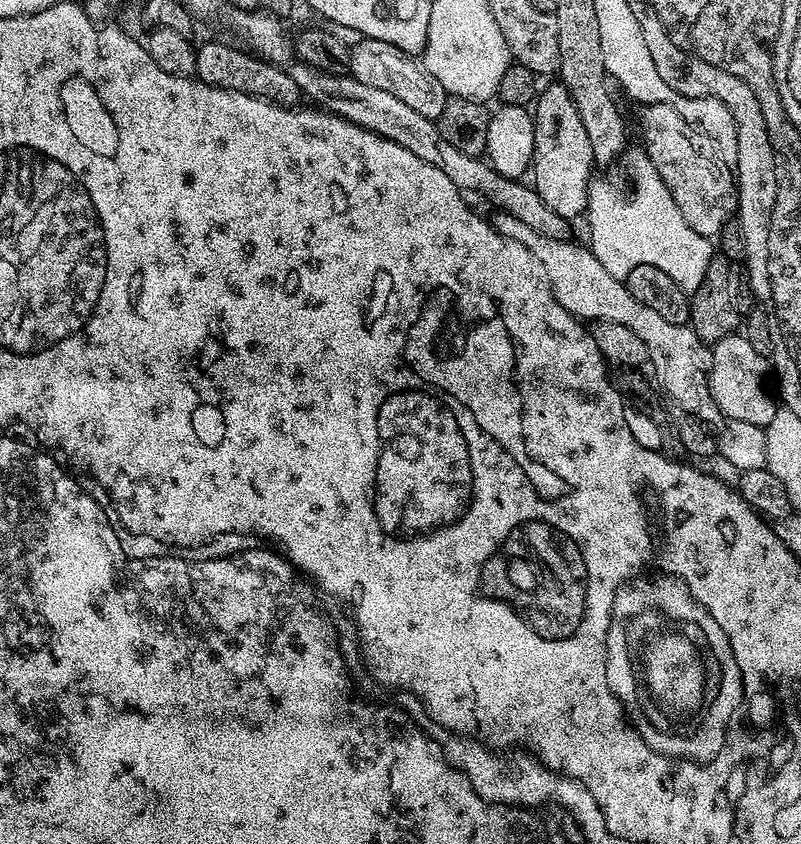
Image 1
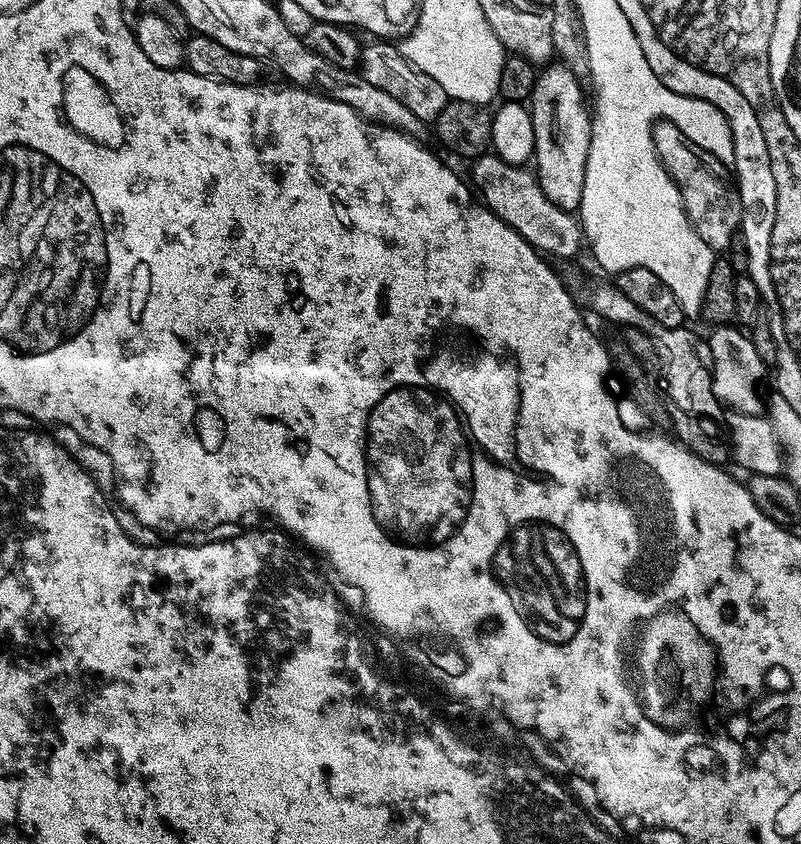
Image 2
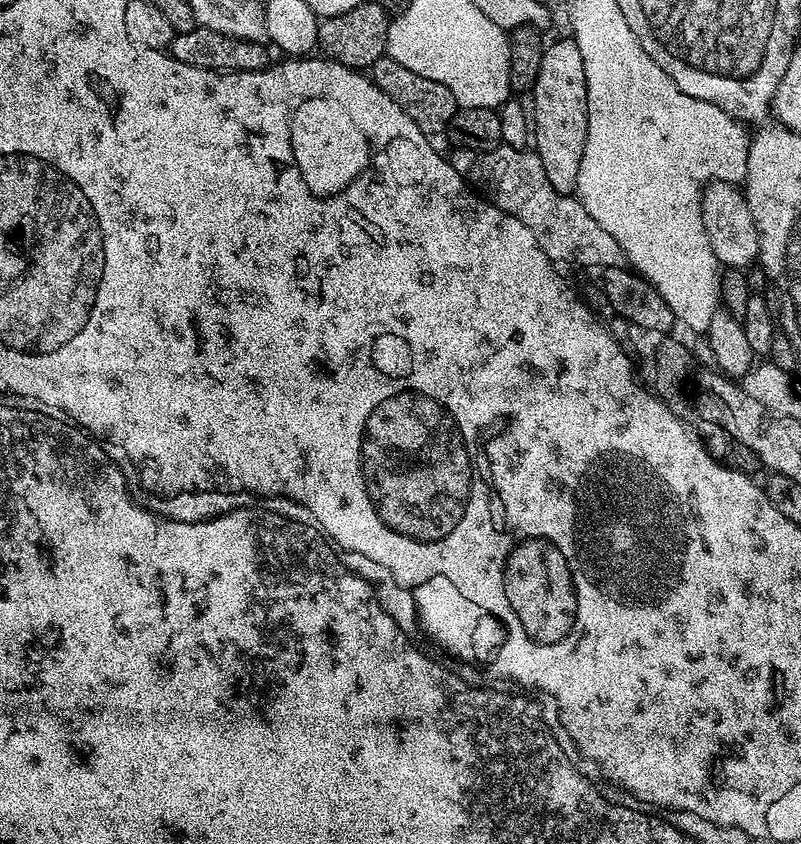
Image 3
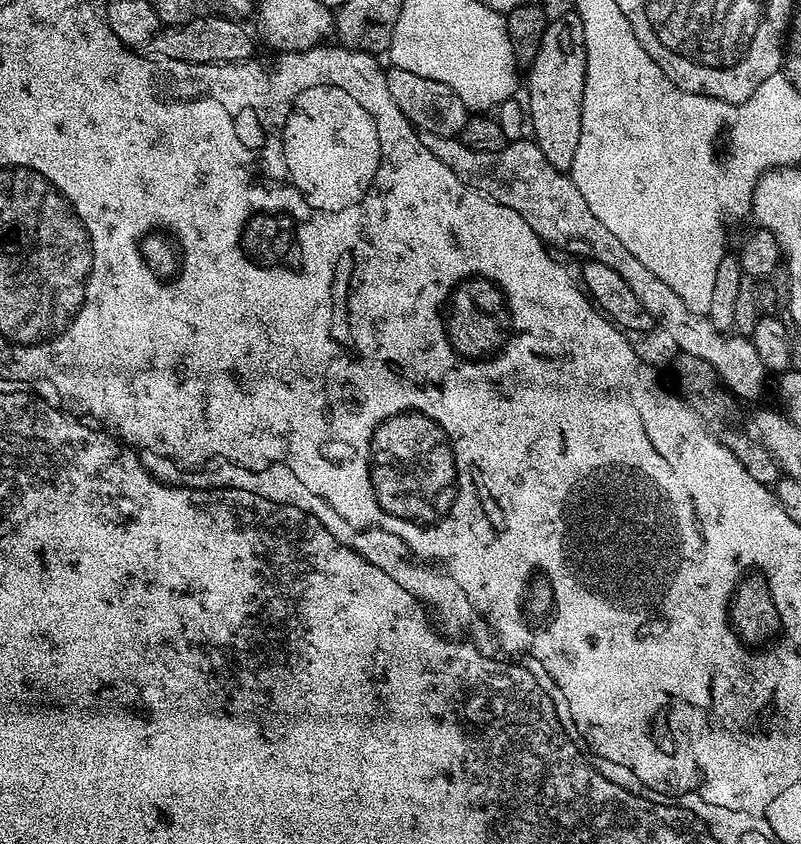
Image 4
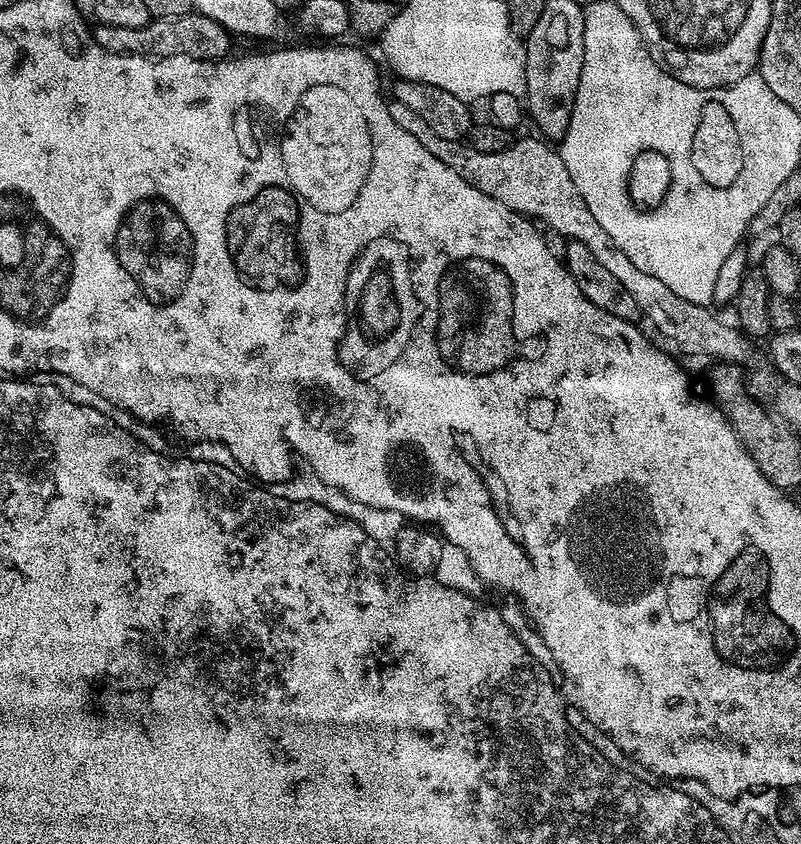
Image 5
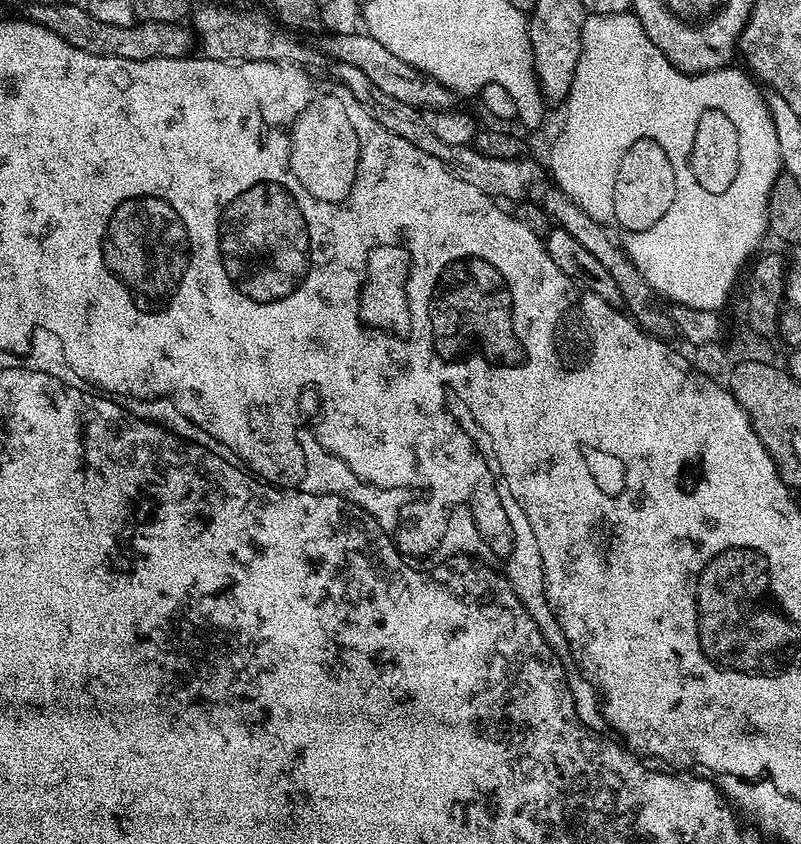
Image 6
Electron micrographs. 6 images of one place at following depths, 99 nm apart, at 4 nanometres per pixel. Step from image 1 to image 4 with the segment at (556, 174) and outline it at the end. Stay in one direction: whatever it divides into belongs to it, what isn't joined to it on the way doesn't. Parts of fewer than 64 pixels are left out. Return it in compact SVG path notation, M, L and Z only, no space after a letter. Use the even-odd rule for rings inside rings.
M574 10L564 12L560 17L549 19L542 34L542 46L527 69L528 100L526 99L526 116L530 121L531 139L546 154L546 162L559 172L568 172L574 162L574 153L578 150L578 138L582 134L582 94L586 82L586 38L582 30L582 18Z

